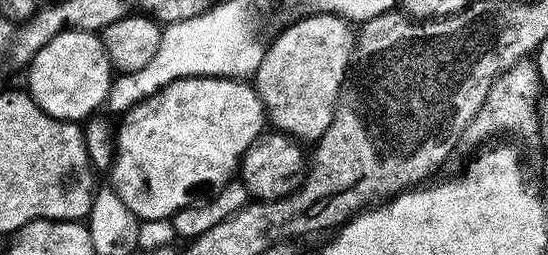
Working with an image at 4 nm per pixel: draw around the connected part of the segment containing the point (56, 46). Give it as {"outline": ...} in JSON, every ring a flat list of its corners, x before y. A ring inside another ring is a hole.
{"outline":[[80,31,61,33,37,53,26,75,31,100,46,115,62,123,82,124,98,116,111,95,113,68,99,35]]}

